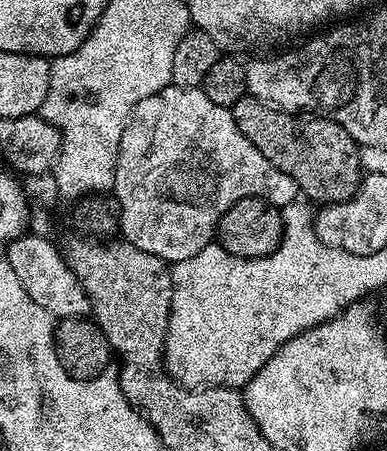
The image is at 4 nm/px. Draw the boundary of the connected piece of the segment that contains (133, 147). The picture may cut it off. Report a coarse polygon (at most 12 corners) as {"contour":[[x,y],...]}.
{"contour":[[172,84],[135,104],[111,194],[120,237],[170,264],[231,204],[295,180],[230,107]]}

